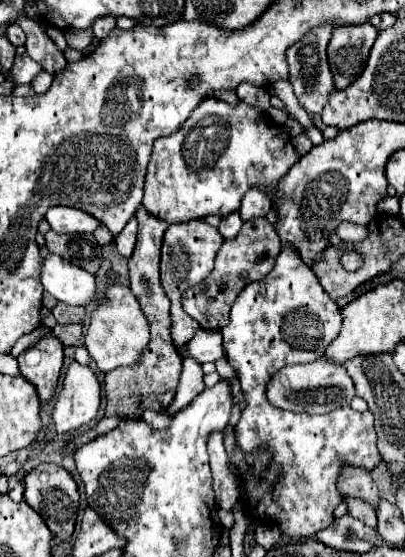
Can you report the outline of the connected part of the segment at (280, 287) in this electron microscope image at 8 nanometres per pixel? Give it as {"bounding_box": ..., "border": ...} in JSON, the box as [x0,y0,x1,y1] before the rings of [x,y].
{"bounding_box":[222,245,380,539],"border":[[[284,245],[274,269],[262,279],[246,285],[242,289],[240,297],[232,305],[230,313],[230,323],[222,329],[224,335],[224,349],[226,349],[226,359],[236,371],[244,397],[248,401],[246,409],[242,411],[242,417],[236,425],[236,439],[238,445],[246,453],[256,451],[260,445],[266,445],[272,451],[272,467],[262,473],[260,479],[244,475],[246,483],[246,513],[250,519],[260,519],[264,523],[276,523],[282,533],[286,533],[292,539],[304,539],[304,537],[314,537],[320,529],[328,527],[334,517],[332,511],[336,505],[342,501],[342,495],[336,489],[336,479],[340,475],[342,465],[358,465],[366,471],[374,469],[380,463],[380,453],[376,449],[376,431],[374,431],[374,417],[370,411],[358,413],[352,407],[345,406],[335,409],[330,413],[322,415],[310,415],[308,413],[293,413],[276,409],[268,403],[266,399],[266,383],[270,377],[294,363],[310,363],[316,361],[324,355],[324,349],[328,347],[330,341],[338,335],[342,325],[342,315],[340,307],[336,301],[326,295],[322,285],[318,283],[318,277],[310,271],[310,267],[302,261],[300,253],[292,249],[292,245]]]}

